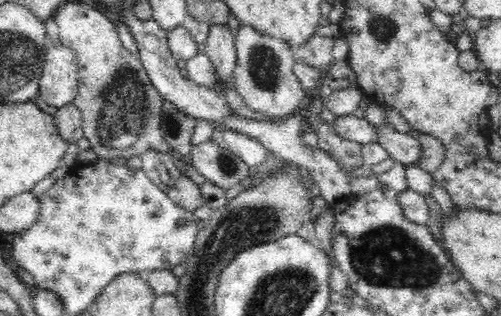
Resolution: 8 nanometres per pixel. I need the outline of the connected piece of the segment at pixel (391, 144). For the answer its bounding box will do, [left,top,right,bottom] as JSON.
[373,124,421,165]

